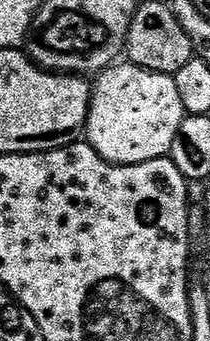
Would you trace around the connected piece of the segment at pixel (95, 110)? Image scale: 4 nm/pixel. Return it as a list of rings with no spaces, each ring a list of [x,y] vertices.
[[[122,61],[107,67],[93,84],[84,139],[92,149],[96,149],[96,153],[100,153],[104,161],[116,165],[140,165],[146,161],[156,161],[169,156],[176,141],[176,133],[180,133],[180,125],[186,117],[184,101],[180,101],[180,93],[176,90],[173,75],[156,73],[137,67],[129,61]]]

